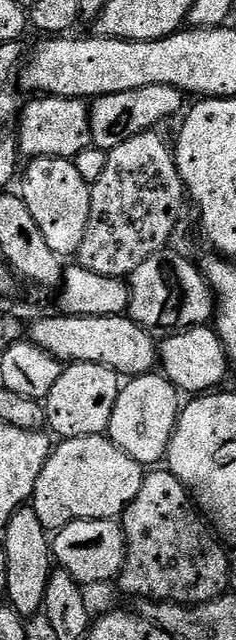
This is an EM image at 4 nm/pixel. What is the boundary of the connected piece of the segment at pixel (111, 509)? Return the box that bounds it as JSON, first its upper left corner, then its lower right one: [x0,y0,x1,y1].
[29,434,144,532]

